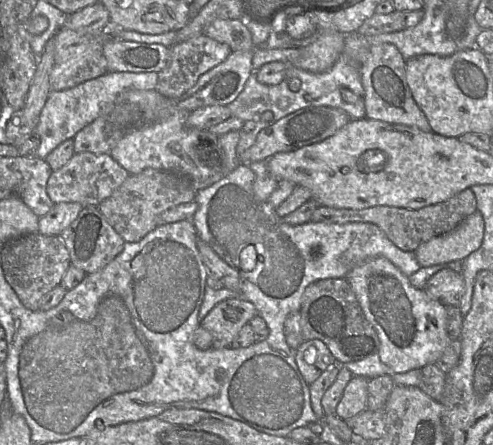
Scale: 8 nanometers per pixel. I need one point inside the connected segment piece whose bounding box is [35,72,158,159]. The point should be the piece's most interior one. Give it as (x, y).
(66, 112)

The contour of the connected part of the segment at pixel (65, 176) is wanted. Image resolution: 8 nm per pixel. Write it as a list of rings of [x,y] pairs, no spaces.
[[[75,153],[63,167],[52,171],[47,181],[46,191],[54,204],[76,202],[82,204],[83,207],[97,207],[103,200],[110,197],[129,175],[129,172],[108,153]]]

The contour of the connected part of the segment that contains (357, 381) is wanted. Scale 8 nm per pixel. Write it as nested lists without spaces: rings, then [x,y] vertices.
[[[364,376],[352,377],[336,407],[340,418],[347,420],[368,408],[368,382],[369,378]]]

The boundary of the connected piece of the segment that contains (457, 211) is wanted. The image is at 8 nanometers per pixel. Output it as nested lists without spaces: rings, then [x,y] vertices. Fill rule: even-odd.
[[[471,188],[465,189],[452,198],[420,209],[375,206],[361,210],[338,209],[319,206],[310,221],[323,223],[371,223],[379,227],[387,238],[399,249],[414,252],[421,244],[454,230],[465,218],[477,211],[476,198]]]

